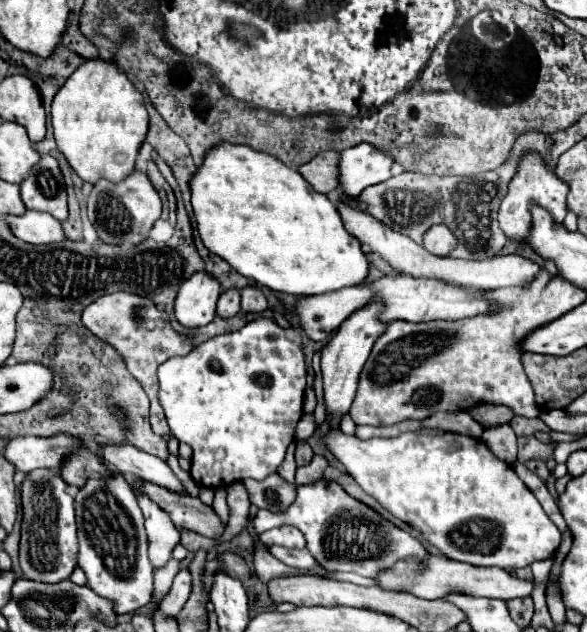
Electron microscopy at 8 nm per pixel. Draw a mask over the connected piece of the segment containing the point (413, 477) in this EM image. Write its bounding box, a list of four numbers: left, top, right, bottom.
[325,430,561,572]

